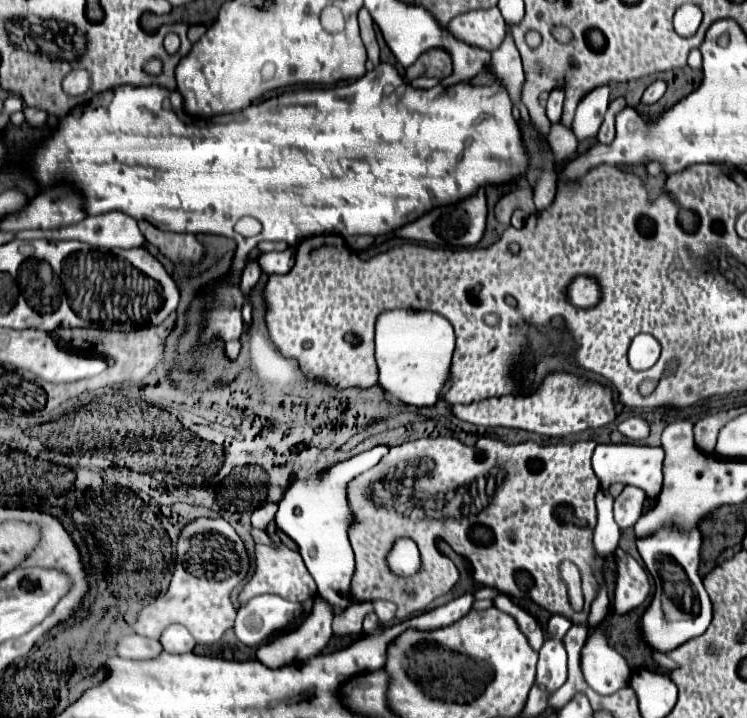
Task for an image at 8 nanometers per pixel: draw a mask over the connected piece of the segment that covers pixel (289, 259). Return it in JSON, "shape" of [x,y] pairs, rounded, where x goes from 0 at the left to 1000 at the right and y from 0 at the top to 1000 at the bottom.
{"shape":[[[386,345],[380,351],[359,351],[345,359],[356,382],[383,382],[394,370],[394,351]]]}

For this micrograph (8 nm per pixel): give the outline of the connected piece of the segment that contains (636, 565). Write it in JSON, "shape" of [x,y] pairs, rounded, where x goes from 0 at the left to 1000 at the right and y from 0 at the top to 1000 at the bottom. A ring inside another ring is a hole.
{"shape":[[[833,763],[825,766],[825,786],[827,805],[822,822],[822,852],[838,855],[867,833],[871,811],[862,788]]]}

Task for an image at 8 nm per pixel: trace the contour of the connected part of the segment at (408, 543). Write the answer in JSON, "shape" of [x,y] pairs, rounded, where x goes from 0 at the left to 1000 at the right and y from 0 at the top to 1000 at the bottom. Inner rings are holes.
{"shape":[[[546,749],[533,752],[519,774],[519,786],[527,799],[535,799],[535,802],[557,799],[562,791],[562,769],[557,758]]]}

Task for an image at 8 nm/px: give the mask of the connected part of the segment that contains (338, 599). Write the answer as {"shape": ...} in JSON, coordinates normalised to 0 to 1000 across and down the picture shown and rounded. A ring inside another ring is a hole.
{"shape":[[[501,621],[498,627],[490,627],[479,635],[450,643],[434,657],[418,660],[407,669],[396,669],[372,699],[369,713],[372,735],[399,758],[407,786],[426,813],[426,827],[434,836],[442,836],[444,841],[469,844],[471,838],[466,819],[475,797],[475,777],[466,752],[469,708],[463,699],[463,671],[490,657],[493,652],[503,649],[517,630],[519,621]],[[396,708],[402,708],[402,716],[396,716]]]}

